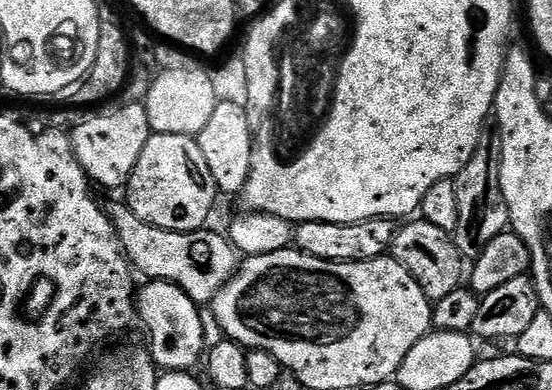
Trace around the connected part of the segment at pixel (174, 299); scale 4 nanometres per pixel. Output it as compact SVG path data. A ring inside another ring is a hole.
M152 279L143 284L136 295L136 315L146 326L146 335L150 338L148 350L154 366L162 371L190 371L197 363L199 366L202 342L206 339L199 304L194 303L184 289L168 281Z

